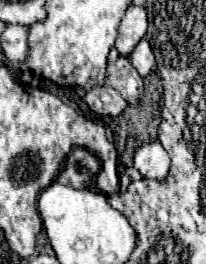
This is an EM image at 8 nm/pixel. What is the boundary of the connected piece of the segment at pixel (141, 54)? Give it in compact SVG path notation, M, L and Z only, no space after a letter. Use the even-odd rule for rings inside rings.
M143 38L143 40L137 44L137 48L131 52L129 60L131 60L131 64L137 68L137 72L139 72L143 78L149 76L151 72L155 72L155 54L153 54L147 38Z

